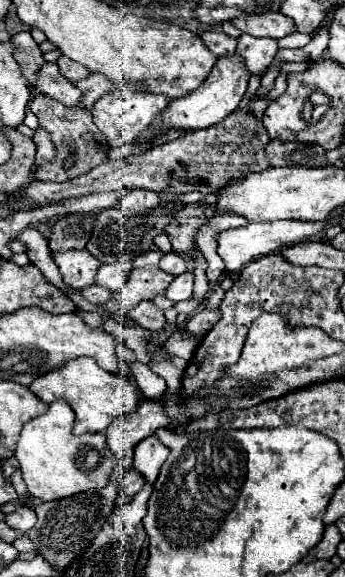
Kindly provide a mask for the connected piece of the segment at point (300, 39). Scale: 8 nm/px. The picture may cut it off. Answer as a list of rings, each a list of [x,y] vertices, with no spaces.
[[[296,31],[287,37],[278,40],[279,48],[301,48],[304,47],[309,41],[311,41],[312,36],[310,34],[305,34]]]

